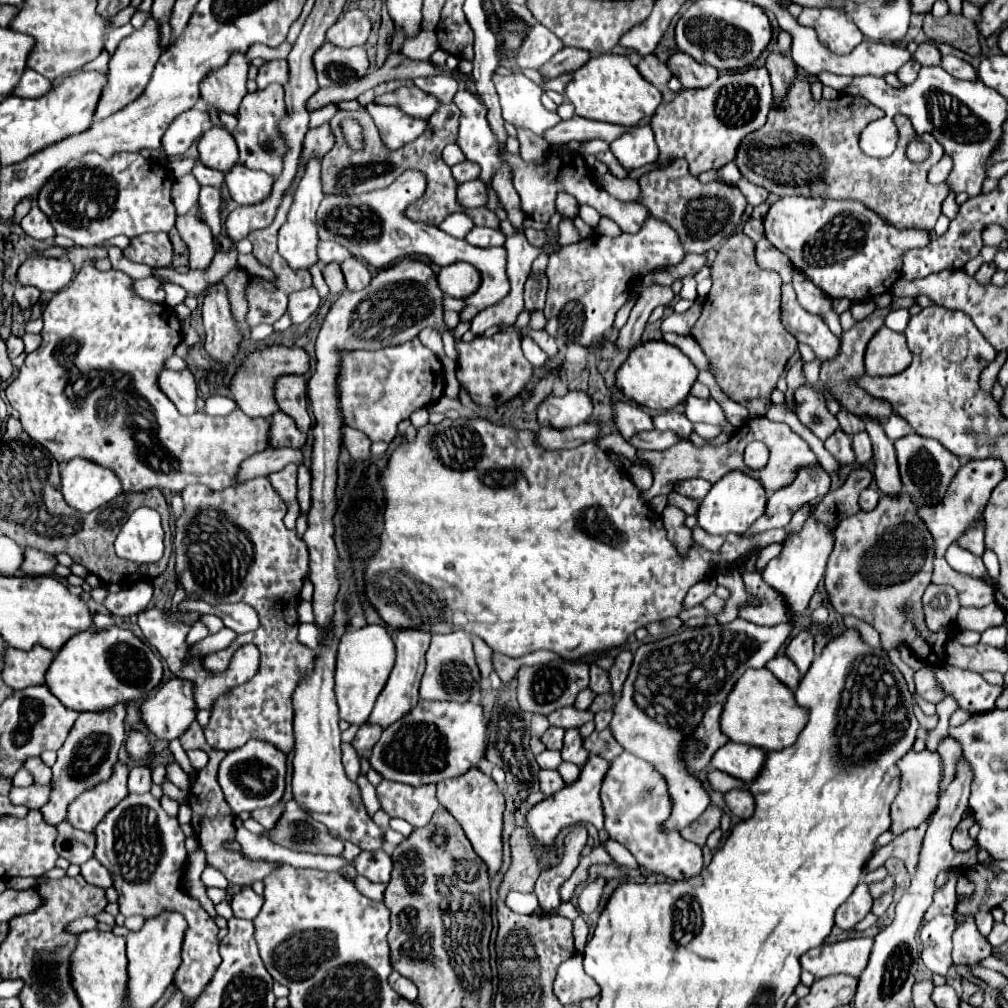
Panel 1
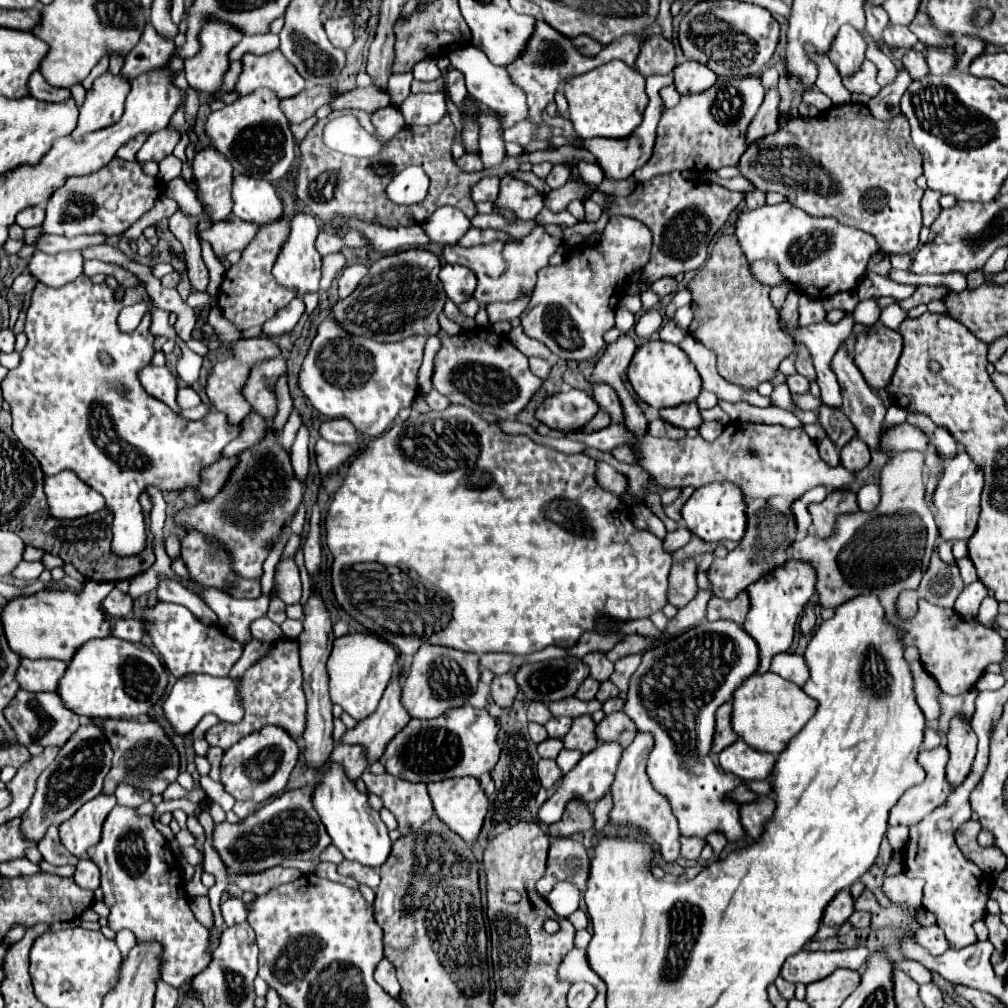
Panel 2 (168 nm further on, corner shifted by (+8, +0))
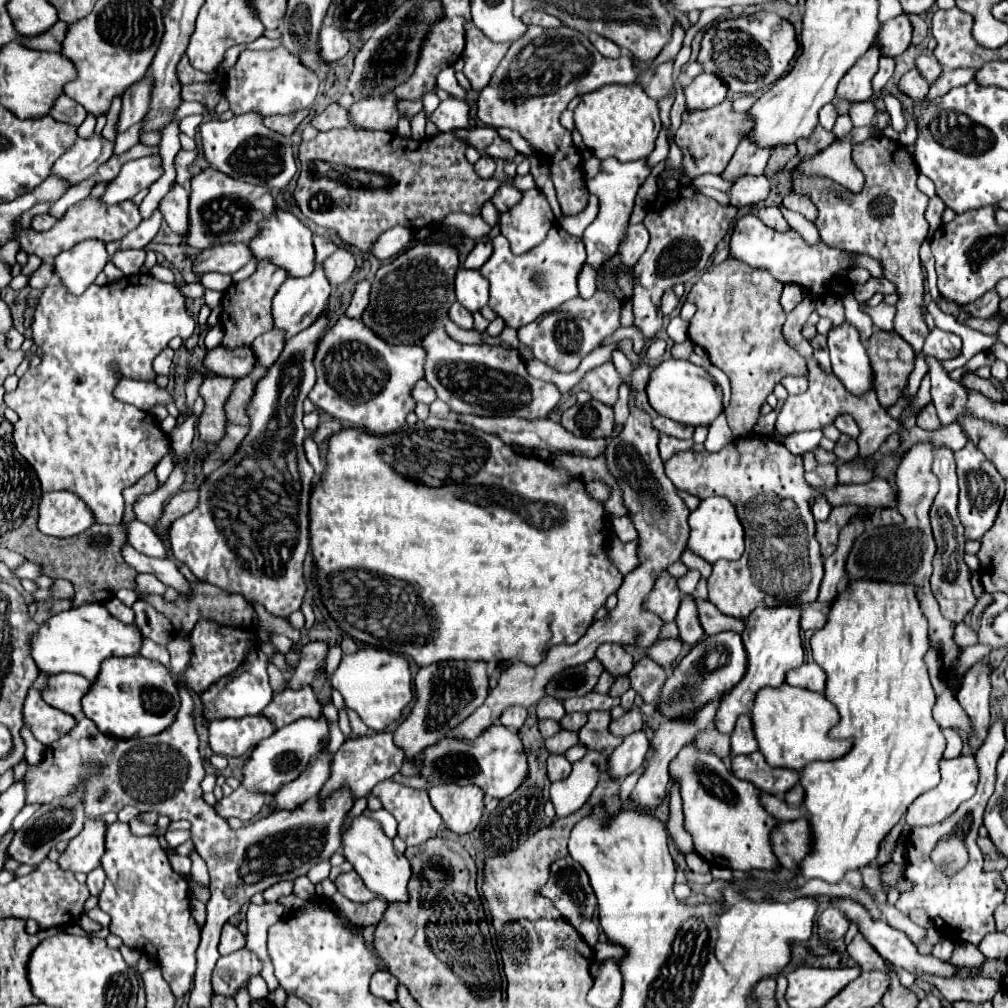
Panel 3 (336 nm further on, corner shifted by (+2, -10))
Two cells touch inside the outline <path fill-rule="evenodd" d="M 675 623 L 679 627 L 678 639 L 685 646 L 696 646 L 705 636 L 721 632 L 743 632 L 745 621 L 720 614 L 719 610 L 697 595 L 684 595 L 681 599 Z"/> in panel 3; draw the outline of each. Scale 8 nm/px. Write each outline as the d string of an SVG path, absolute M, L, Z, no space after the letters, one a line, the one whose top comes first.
M684 595L681 599L675 623L679 627L678 639L685 646L696 646L704 639L704 631L697 617L694 595Z
M694 595L694 602L697 606L699 624L703 628L705 636L713 636L726 631L743 632L744 620L720 614L719 610L708 599L699 598L697 595Z

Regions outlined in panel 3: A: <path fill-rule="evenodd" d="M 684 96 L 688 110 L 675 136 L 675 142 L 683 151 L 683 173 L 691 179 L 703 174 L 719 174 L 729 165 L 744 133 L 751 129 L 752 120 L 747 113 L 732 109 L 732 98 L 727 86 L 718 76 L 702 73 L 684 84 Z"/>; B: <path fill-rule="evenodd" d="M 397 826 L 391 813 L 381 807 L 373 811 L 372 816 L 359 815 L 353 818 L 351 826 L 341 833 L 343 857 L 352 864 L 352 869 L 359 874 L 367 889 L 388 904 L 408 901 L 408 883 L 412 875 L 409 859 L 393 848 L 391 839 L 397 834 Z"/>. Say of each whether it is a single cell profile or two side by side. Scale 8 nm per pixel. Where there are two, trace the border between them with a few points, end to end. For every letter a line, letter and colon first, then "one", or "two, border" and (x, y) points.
A: two, border (730, 97), (707, 109), (688, 110)
B: two, border (372, 815), (381, 830), (391, 838)

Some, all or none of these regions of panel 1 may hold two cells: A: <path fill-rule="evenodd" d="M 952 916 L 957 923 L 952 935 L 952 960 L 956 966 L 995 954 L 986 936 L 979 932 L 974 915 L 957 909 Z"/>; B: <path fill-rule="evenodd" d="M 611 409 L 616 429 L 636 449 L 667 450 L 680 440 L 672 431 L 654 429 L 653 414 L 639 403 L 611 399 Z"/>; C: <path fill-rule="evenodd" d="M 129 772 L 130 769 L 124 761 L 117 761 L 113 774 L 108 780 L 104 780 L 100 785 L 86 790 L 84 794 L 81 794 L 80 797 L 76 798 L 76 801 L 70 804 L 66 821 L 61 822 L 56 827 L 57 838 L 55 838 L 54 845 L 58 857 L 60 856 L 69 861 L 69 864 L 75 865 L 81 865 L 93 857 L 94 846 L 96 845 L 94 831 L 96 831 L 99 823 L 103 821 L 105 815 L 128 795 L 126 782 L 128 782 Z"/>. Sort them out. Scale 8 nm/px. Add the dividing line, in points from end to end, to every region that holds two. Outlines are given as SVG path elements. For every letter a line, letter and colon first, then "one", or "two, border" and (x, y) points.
A: one
B: two, border (653, 429), (641, 430), (634, 433), (627, 440)
C: two, border (65, 821), (83, 831), (93, 833)

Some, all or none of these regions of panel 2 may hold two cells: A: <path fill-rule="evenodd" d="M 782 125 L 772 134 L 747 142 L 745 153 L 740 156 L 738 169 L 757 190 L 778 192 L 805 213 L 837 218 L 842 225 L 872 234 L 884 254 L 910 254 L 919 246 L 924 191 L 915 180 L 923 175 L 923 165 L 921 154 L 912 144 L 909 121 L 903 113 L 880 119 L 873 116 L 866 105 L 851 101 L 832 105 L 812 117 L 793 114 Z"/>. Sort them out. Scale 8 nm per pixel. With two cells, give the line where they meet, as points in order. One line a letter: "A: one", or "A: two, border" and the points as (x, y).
A: one

